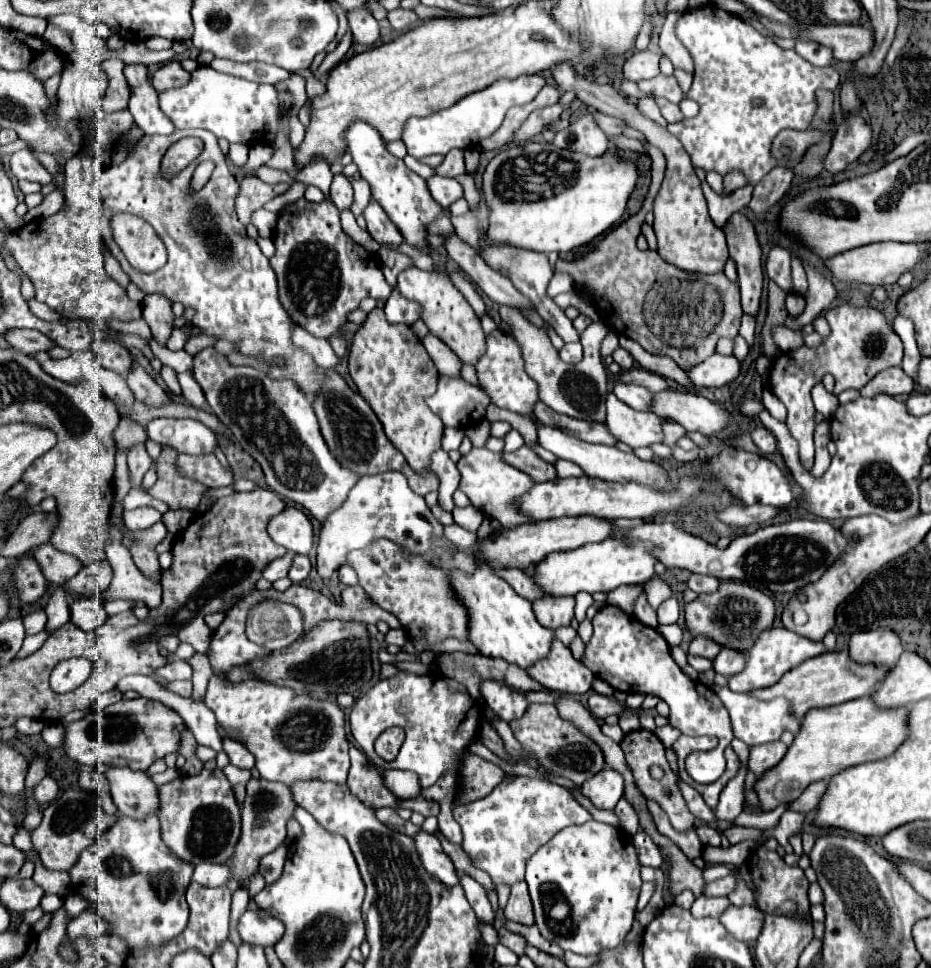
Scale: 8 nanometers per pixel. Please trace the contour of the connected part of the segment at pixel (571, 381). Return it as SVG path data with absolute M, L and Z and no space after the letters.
M501 306L499 313L511 328L511 334L523 348L525 358L525 370L527 374L539 384L539 398L555 412L563 412L571 418L587 420L587 422L605 422L605 396L607 396L607 370L599 356L599 344L607 334L607 328L601 322L593 322L589 326L589 352L585 352L583 360L573 366L561 362L555 346L547 338L547 332L543 328L533 326L527 322L521 312L513 307Z

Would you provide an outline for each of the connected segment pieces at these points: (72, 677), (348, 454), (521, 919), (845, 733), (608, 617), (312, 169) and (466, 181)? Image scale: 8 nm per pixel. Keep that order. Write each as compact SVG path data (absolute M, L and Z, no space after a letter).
M69 658L61 660L51 672L51 690L53 692L71 692L79 688L93 672L95 662L89 658Z
M335 370L329 372L329 380L323 384L313 408L315 408L317 420L321 426L321 434L327 442L327 446L331 448L335 458L339 462L343 462L343 466L347 466L349 470L353 470L361 476L371 476L371 474L379 474L379 472L387 472L387 470L399 470L407 476L411 490L415 490L421 496L439 488L437 476L431 476L431 474L419 476L411 470L405 456L385 436L383 426L381 426L379 418L375 416L375 412L371 410L371 406L355 390L351 390L347 386L347 382Z
M519 882L519 884L515 884L511 888L511 896L509 896L509 902L505 906L505 916L509 920L515 920L515 922L525 924L525 926L535 924L533 904L531 904L531 898L529 898L525 882Z
M869 696L823 710L809 710L785 758L779 762L779 766L775 766L775 770L767 770L755 782L755 792L759 796L761 808L773 810L779 804L799 798L799 794L811 782L829 780L831 776L849 766L889 756L899 748L899 744L903 744L903 740L907 740L907 718L909 708L901 706L899 710L887 710L875 706L875 700L871 700Z
M605 606L597 612L597 616L593 618L593 638L591 642L585 646L585 666L601 680L605 680L607 684L611 684L613 688L621 690L621 692L645 692L645 694L653 694L659 696L661 700L665 700L669 704L670 714L669 723L673 728L677 728L681 734L685 736L717 736L719 738L719 746L710 751L699 751L689 754L685 761L687 774L699 782L699 784L711 784L715 782L723 770L726 769L726 760L724 751L729 742L733 740L733 732L731 732L731 722L729 722L729 714L725 710L725 706L719 702L717 694L703 684L691 682L681 668L675 664L675 660L669 654L669 644L665 642L665 638L649 626L643 626L637 618L627 616L623 610L615 608L615 606Z
M319 160L317 164L309 164L305 166L301 172L297 172L295 180L307 186L317 186L321 188L321 192L327 196L329 194L329 184L331 184L331 170L329 170L329 164L325 160Z
M465 173L455 179L459 180L461 185L463 186L463 196L469 204L469 209L475 210L480 201L480 192L475 185L473 177L470 176L468 173Z

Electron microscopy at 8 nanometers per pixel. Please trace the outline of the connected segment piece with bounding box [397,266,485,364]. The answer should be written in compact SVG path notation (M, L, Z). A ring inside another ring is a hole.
M411 266L411 268L399 272L397 286L399 286L399 292L407 300L413 300L421 306L421 320L425 322L425 326L429 328L429 332L433 336L437 336L441 342L445 342L459 356L461 362L465 362L465 364L477 362L477 358L483 354L485 332L481 330L481 322L479 322L477 314L473 312L473 308L469 306L465 296L451 284L445 270L441 270L437 266L433 270L419 270L419 268Z

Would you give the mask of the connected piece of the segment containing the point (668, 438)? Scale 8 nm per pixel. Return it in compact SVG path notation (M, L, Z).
M667 422L665 426L665 436L663 436L663 444L665 446L675 446L675 442L683 436L683 428L677 422Z

